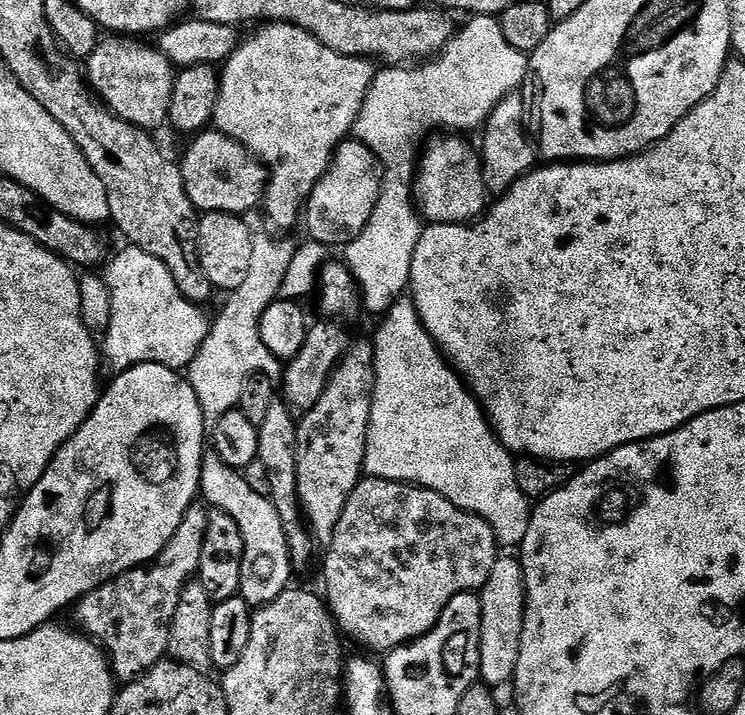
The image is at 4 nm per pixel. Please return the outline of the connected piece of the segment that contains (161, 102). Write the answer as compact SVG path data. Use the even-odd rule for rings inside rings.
M136 38L101 39L86 58L86 80L105 108L145 130L165 127L170 110L170 94L176 81L174 66L157 47L147 48Z

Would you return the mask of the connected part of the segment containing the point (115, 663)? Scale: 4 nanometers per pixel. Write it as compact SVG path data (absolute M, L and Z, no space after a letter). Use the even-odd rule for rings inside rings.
M203 503L192 504L182 518L182 526L174 530L174 538L166 542L151 564L132 568L110 582L98 585L75 605L76 620L81 624L79 627L104 649L117 681L136 680L168 656L170 622L174 618L174 610L178 608L178 598L185 584L200 570L208 513L209 509Z

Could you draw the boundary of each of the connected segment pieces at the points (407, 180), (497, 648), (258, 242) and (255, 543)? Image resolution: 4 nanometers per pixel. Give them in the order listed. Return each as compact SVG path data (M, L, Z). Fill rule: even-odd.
M476 14L469 20L472 21L461 32L459 29L448 45L435 56L415 66L381 67L372 79L351 135L361 140L374 153L382 169L378 206L374 206L374 214L370 214L366 230L362 230L362 234L358 234L358 238L354 238L343 249L342 260L356 279L363 311L384 312L389 307L380 329L376 332L376 341L370 345L374 382L370 426L366 434L364 472L374 478L393 480L399 484L414 484L417 488L429 488L442 494L442 498L446 498L454 506L485 520L490 530L494 530L497 545L501 549L512 550L526 538L526 530L532 517L530 501L522 494L522 490L518 490L518 478L514 478L516 460L513 453L501 444L479 401L457 375L455 368L444 359L426 330L414 301L411 298L396 300L403 292L405 295L409 287L414 250L422 231L422 217L414 203L414 181L422 155L422 145L437 130L469 134L475 128L476 131L483 129L494 106L498 106L502 98L517 91L524 75L529 75L530 72L529 57L514 50L514 46L506 42L502 26L495 15Z
M512 554L501 555L490 570L490 578L486 578L483 588L479 589L482 624L480 626L480 680L491 686L512 680L518 666L518 650L522 642L522 626L524 625L524 571L519 559Z
M259 211L247 213L246 219L249 228L256 230L252 234L250 270L246 273L246 282L242 282L242 286L234 289L225 299L228 301L220 316L213 319L208 336L186 369L188 384L194 390L208 422L215 422L222 414L233 411L239 405L242 386L249 377L264 375L275 384L283 379L283 361L264 346L260 322L263 312L280 293L280 280L286 278L294 248L293 245L279 244L271 231L259 232L259 228L263 229L266 224Z
M215 454L205 455L200 467L200 491L205 505L230 514L234 522L238 522L238 530L242 530L242 578L240 591L242 599L252 609L264 608L274 598L289 591L294 575L292 559L288 553L288 535L282 526L282 518L278 518L278 510L274 510L271 500L263 491L252 488L245 473L239 468L226 466L222 458Z

